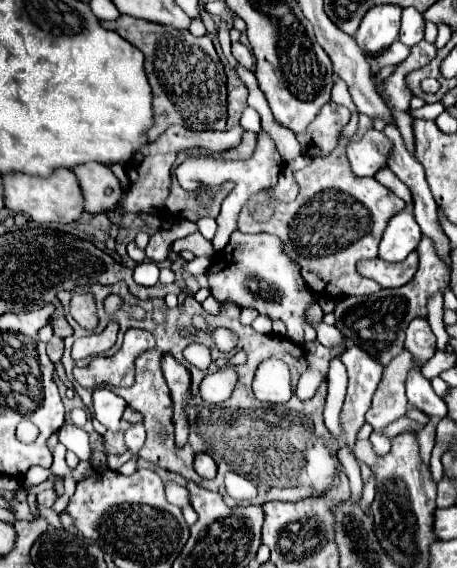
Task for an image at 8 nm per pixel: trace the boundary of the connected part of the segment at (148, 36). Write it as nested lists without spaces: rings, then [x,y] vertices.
[[[119,16],[111,22],[101,22],[103,28],[117,32],[145,54],[145,74],[153,90],[153,128],[145,132],[147,142],[153,142],[165,126],[179,124],[191,130],[225,130],[227,124],[227,76],[209,36],[195,38],[189,30],[173,30],[157,26],[133,16]]]

